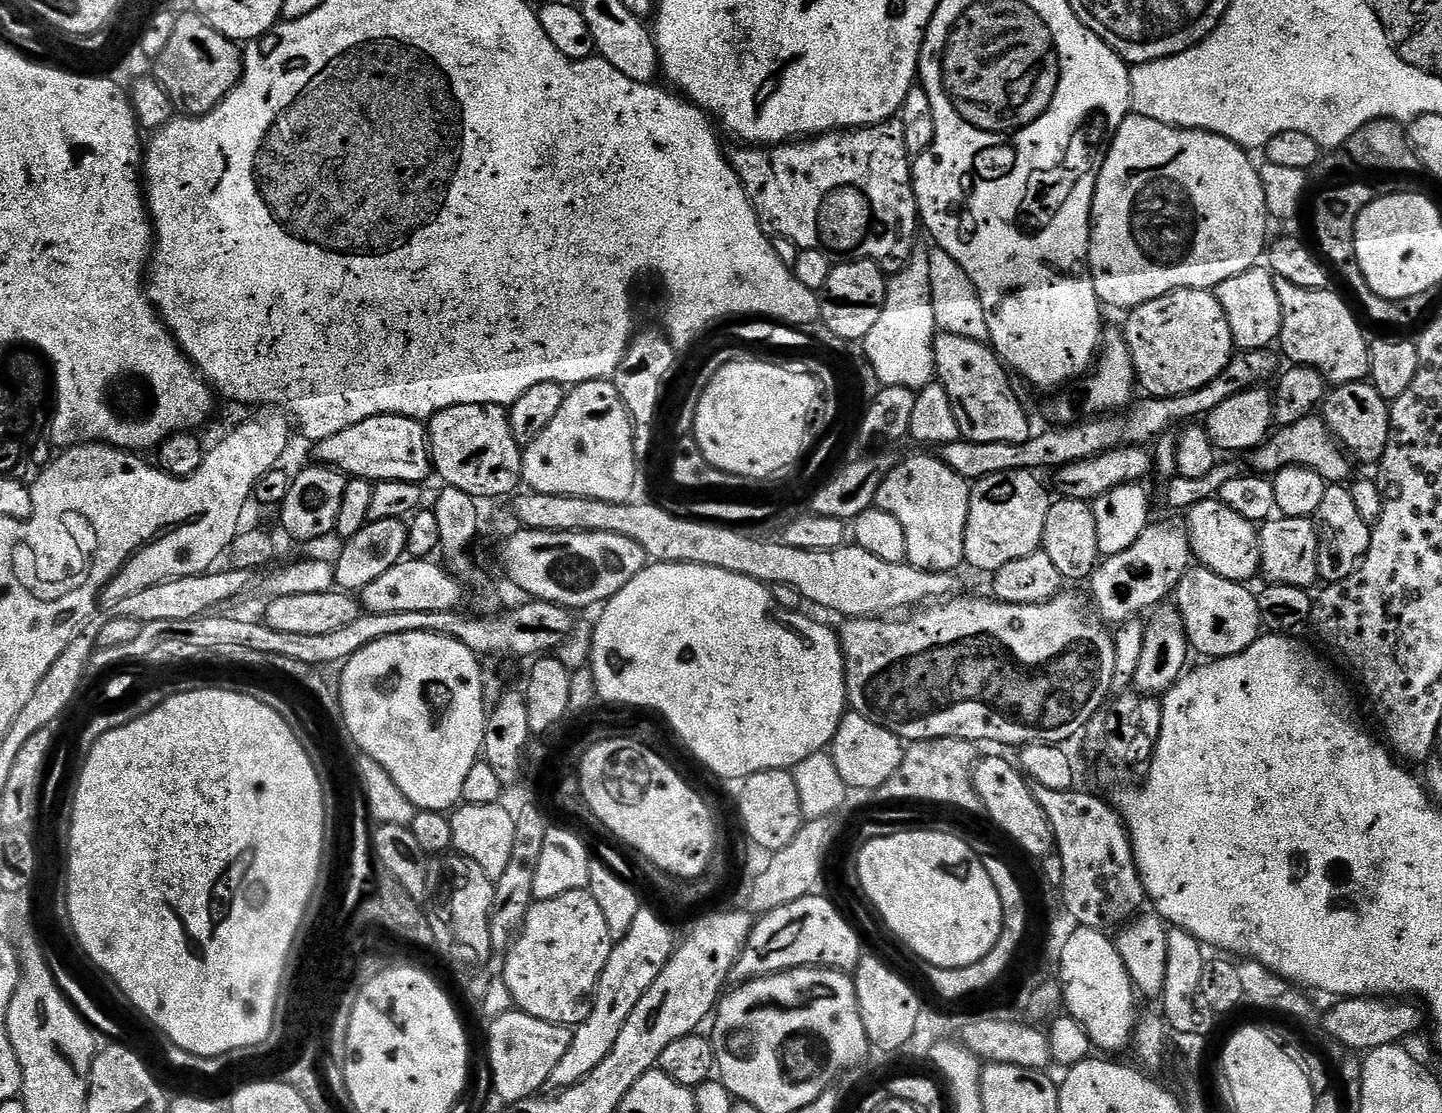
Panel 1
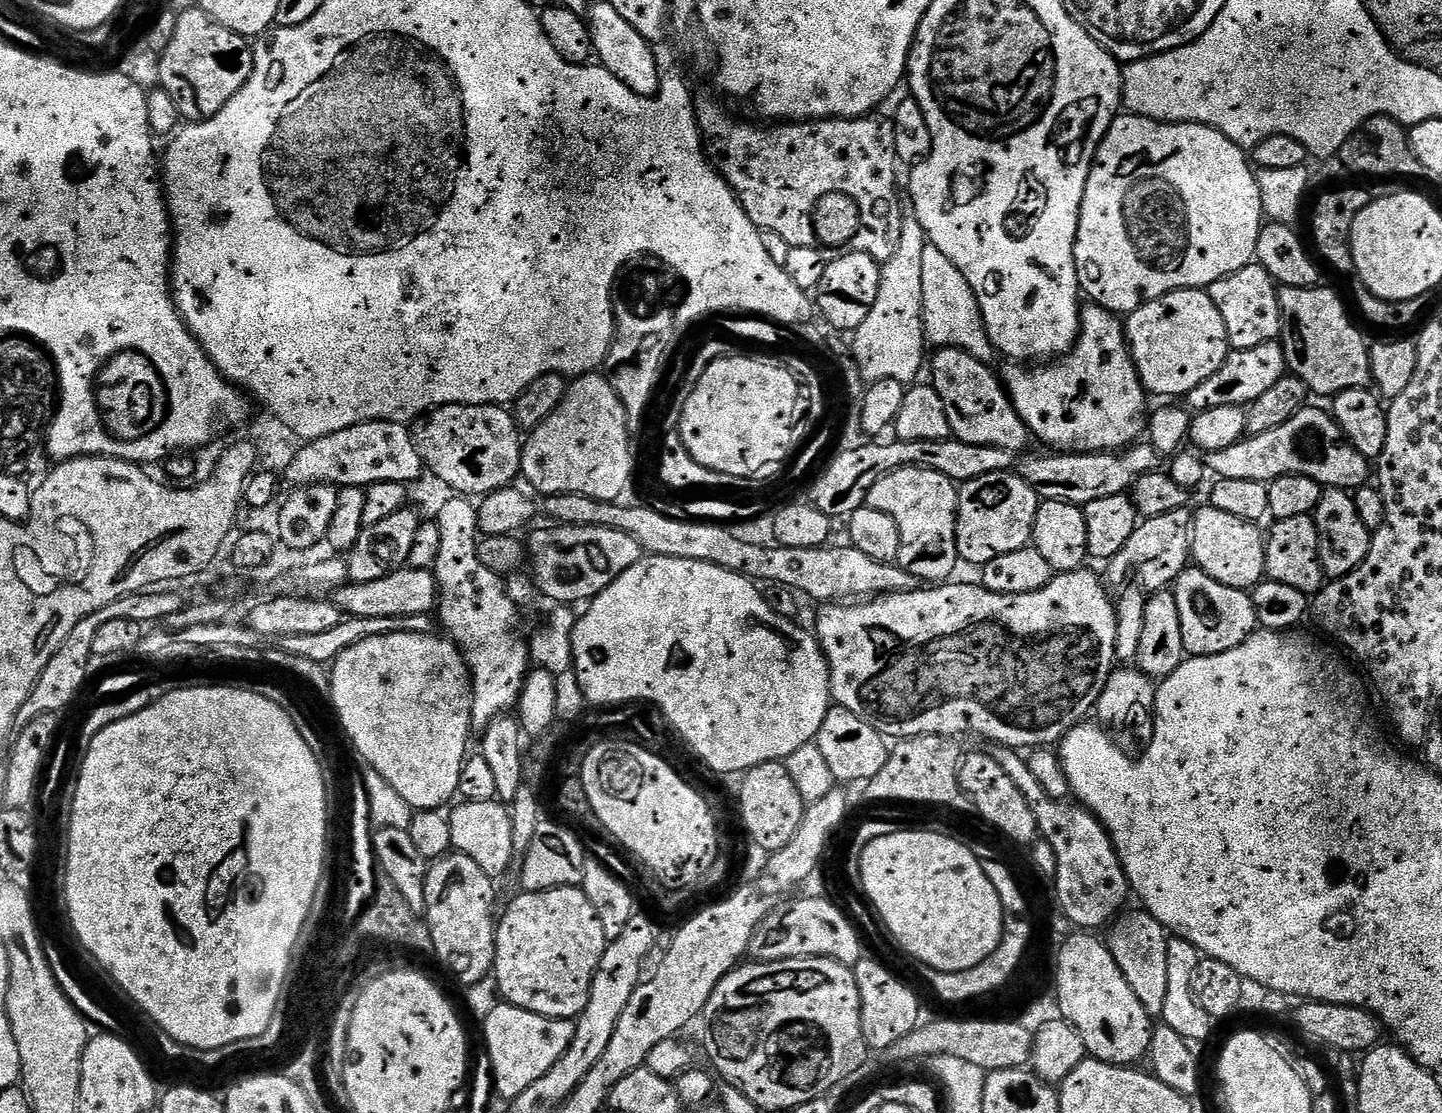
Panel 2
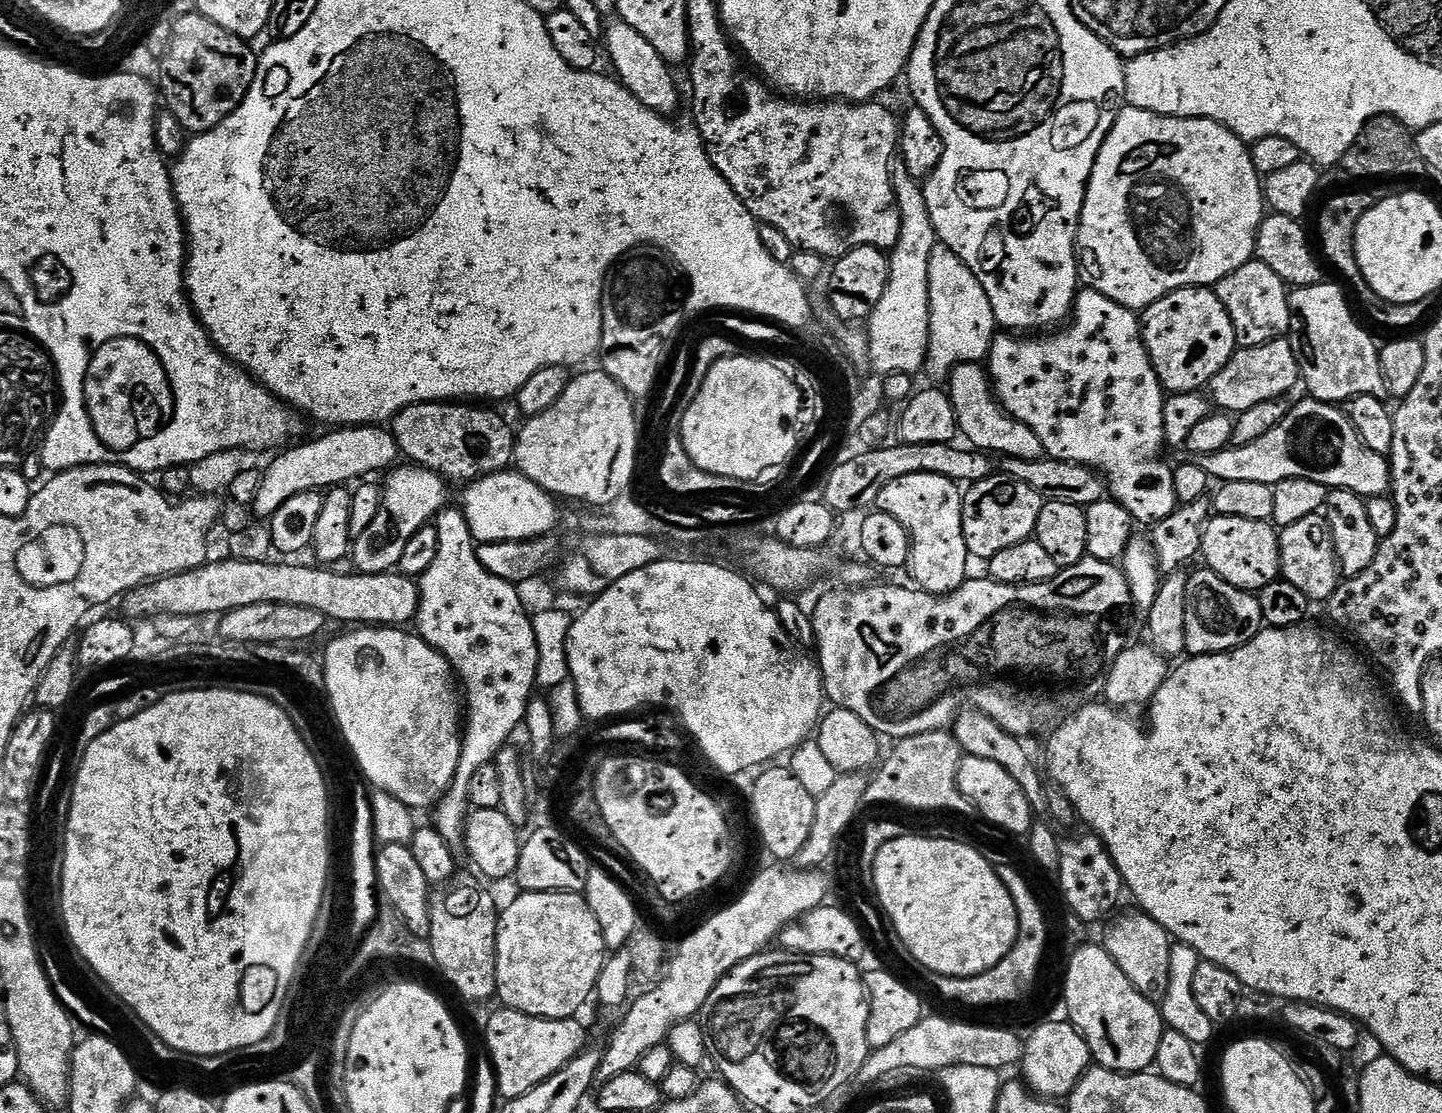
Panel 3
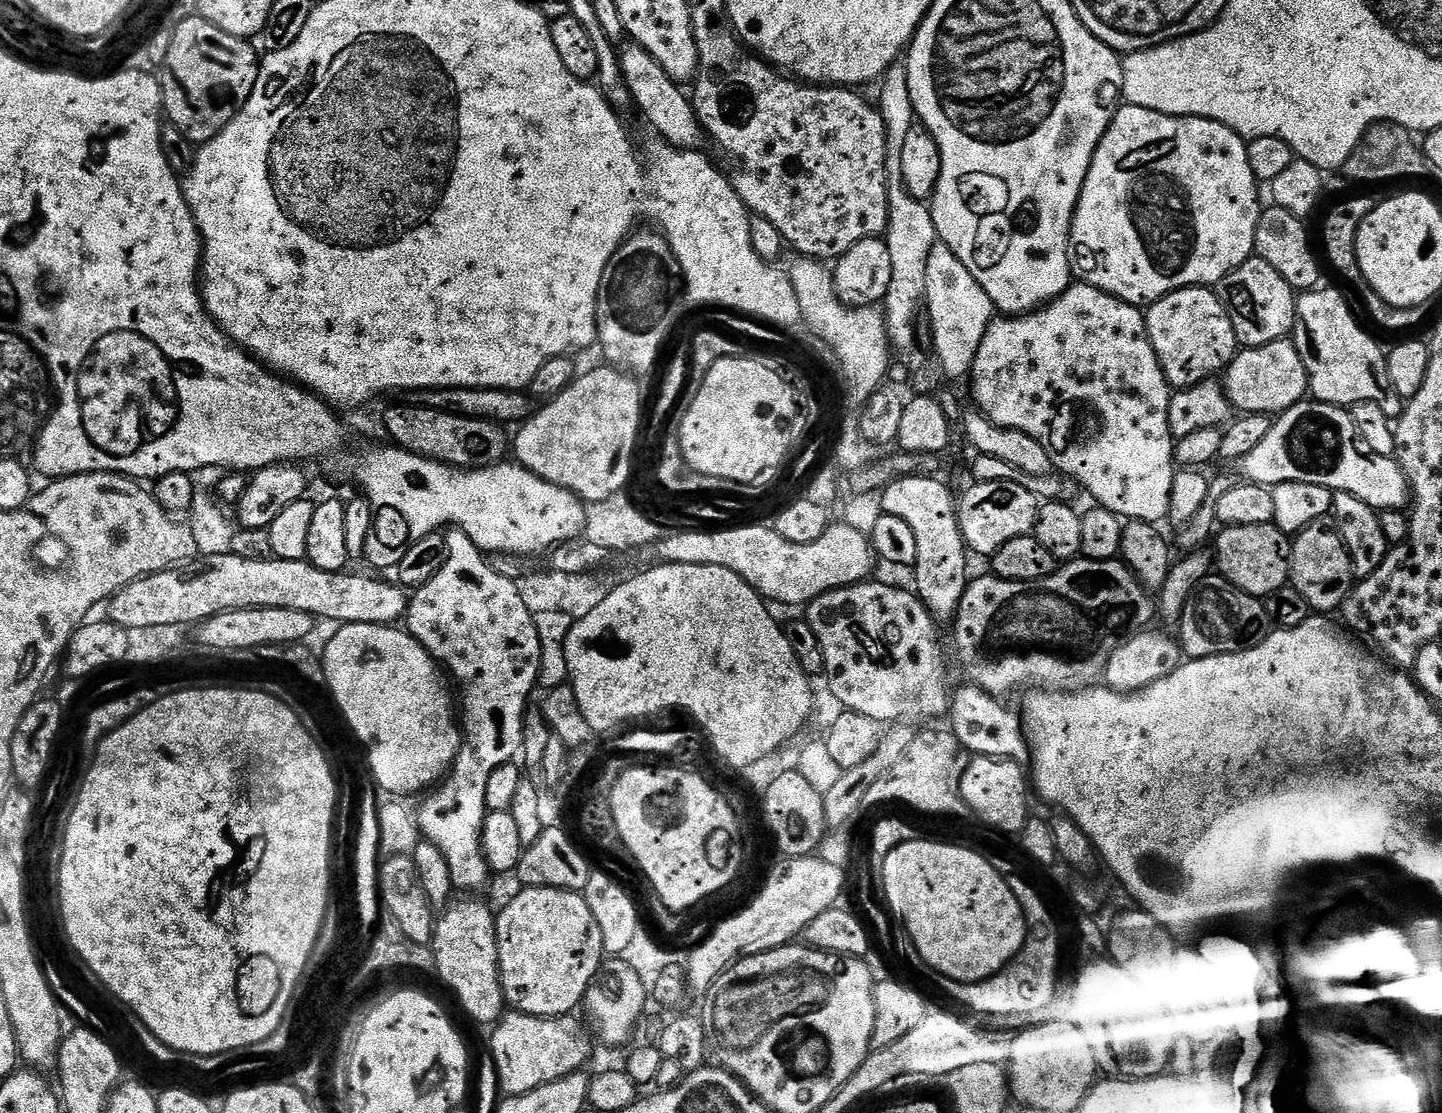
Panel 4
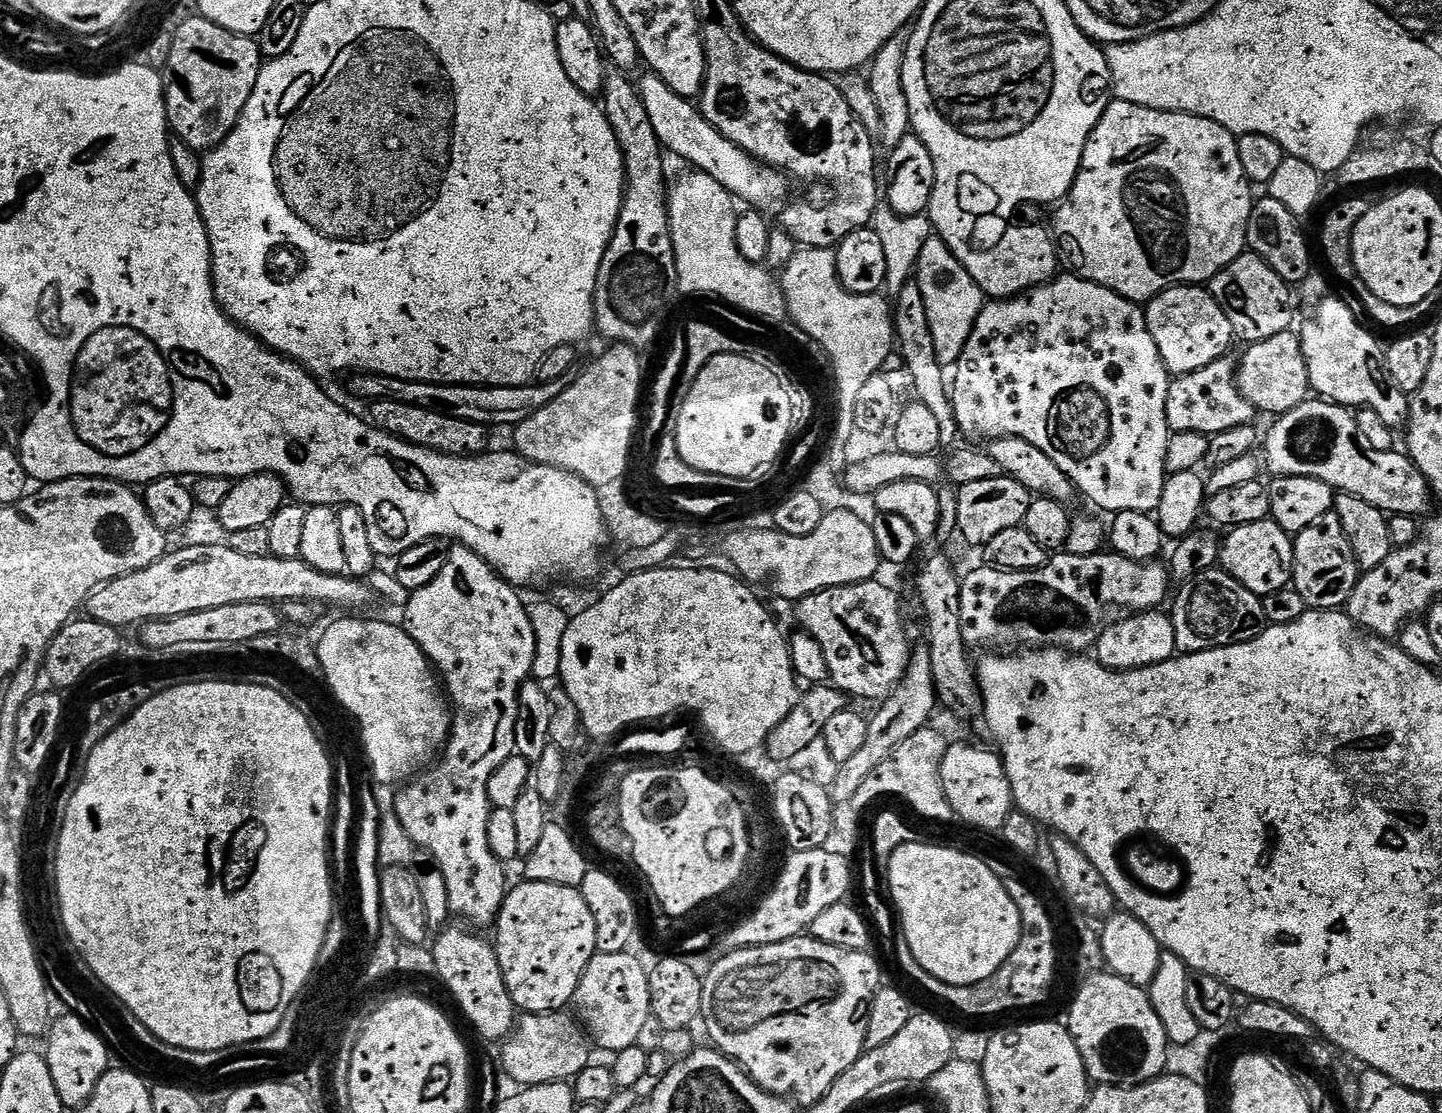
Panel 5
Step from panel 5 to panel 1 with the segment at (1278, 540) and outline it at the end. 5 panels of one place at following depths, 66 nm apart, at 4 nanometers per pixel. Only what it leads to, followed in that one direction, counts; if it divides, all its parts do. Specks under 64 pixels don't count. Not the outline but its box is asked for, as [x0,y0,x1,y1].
[1187,498,1260,584]

